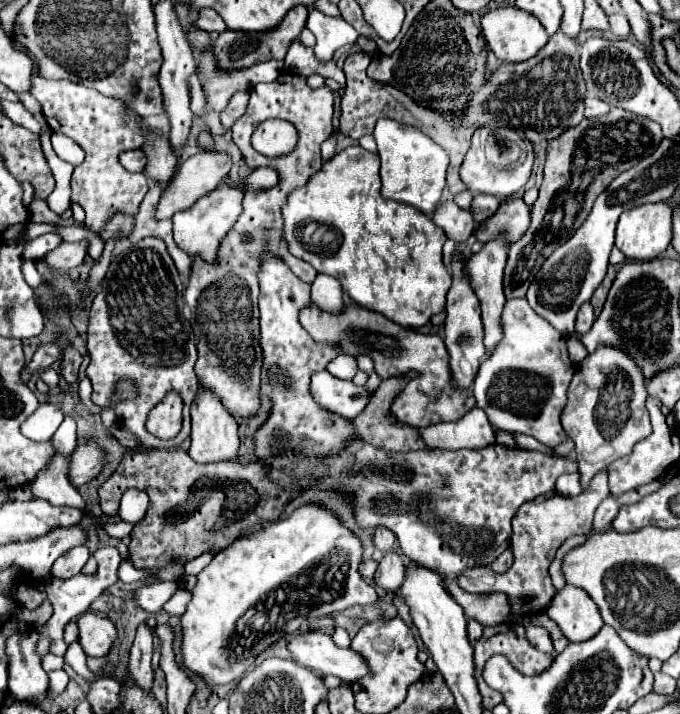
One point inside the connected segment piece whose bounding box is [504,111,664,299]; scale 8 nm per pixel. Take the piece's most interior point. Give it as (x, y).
(579, 166)

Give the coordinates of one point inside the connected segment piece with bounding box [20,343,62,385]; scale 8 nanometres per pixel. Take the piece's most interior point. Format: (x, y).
(46, 355)

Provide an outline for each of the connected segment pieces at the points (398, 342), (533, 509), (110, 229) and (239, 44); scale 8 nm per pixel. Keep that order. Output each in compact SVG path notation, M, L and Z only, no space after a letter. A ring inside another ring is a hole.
M306 307L300 315L302 327L316 341L340 343L342 351L350 355L368 355L374 361L376 373L384 379L386 375L404 375L406 371L418 371L418 379L412 379L406 389L396 397L392 411L398 421L414 427L428 427L434 423L446 423L462 419L470 409L476 407L476 399L460 387L454 387L454 379L450 373L448 351L444 347L442 337L434 333L420 333L416 329L406 329L376 311L362 307L346 307L346 311L338 317L326 315L318 307Z
M606 471L594 479L600 479L600 485L580 493L578 497L564 497L558 491L550 491L538 499L532 499L530 503L524 503L512 519L514 533L510 547L514 553L514 565L506 573L494 573L490 567L466 569L458 577L458 585L468 593L504 593L508 597L512 615L536 615L544 611L554 595L548 567L554 561L558 547L572 535L588 533L596 507L610 495L606 487Z
M118 211L108 219L106 227L102 231L98 231L98 237L104 243L110 241L110 239L120 241L120 239L128 239L132 235L132 231L134 231L134 217L132 215L124 215L124 213Z
M292 7L282 23L282 27L278 27L278 31L268 31L266 35L242 35L240 31L224 31L220 33L216 39L212 39L208 33L202 31L192 31L188 35L190 43L200 49L200 51L212 51L218 69L222 71L238 71L238 69L248 69L256 63L264 63L270 59L284 59L288 43L294 41L300 31L306 27L306 17L308 17L308 9L306 7Z

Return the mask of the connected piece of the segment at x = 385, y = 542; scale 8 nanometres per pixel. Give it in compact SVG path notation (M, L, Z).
M378 527L376 529L376 533L374 533L374 545L380 549L380 551L392 551L392 547L394 547L394 543L396 543L396 537L394 537L394 533L392 531L388 531L386 527Z

